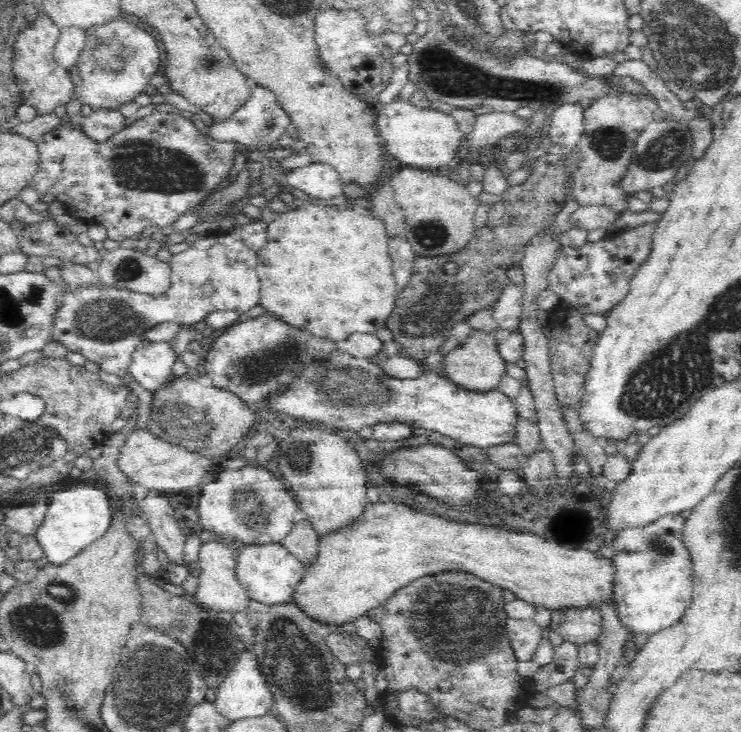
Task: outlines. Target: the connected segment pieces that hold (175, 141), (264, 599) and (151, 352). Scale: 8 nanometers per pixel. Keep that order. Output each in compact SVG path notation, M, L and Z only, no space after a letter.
M155 111L151 115L139 120L132 119L126 127L118 131L114 136L110 136L110 138L103 141L90 138L90 136L84 132L81 125L74 125L71 122L58 124L58 126L52 128L50 132L38 136L35 141L38 143L39 148L39 162L36 174L30 182L31 186L39 193L51 193L57 197L57 200L64 202L66 213L70 215L70 217L81 222L86 222L88 225L98 224L104 226L106 231L108 231L108 238L120 242L125 239L139 237L143 230L149 226L156 226L162 230L164 227L176 223L186 210L194 209L202 204L213 192L214 188L216 188L224 178L227 178L228 172L230 172L234 162L234 152L240 148L235 142L213 139L199 126L197 121L184 119L179 113L161 113L160 111Z
M256 542L237 546L237 560L235 566L236 579L240 586L249 594L251 600L257 600L266 605L290 603L294 588L298 586L305 564L290 554L281 542Z
M146 340L134 351L127 375L148 392L154 393L173 378L176 360L169 342Z

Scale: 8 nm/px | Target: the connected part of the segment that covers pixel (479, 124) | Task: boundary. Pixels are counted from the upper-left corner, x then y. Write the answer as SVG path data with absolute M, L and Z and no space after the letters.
M493 112L492 114L477 115L473 131L465 135L466 142L461 142L460 152L465 156L468 148L497 144L507 134L524 132L530 126L530 119L520 118L514 112Z

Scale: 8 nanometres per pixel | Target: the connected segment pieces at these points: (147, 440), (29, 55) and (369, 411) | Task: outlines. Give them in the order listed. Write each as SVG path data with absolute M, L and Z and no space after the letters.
M137 424L124 434L116 465L129 478L132 487L141 491L154 489L172 492L189 489L203 482L207 476L211 476L213 469L210 468L208 458L194 454L180 445L166 442Z
M40 6L36 16L18 30L15 36L11 71L17 85L23 90L26 102L37 109L38 115L52 112L58 105L68 103L74 94L74 85L67 68L60 66L52 54L60 31L49 14Z
M346 353L340 354L338 360L310 366L310 370L298 379L292 388L276 393L269 398L270 410L281 411L306 421L314 421L329 429L334 428L371 428L378 423L402 423L414 428L434 430L436 434L450 436L454 440L464 442L466 449L471 450L477 446L486 448L498 446L504 442L513 441L514 418L517 416L511 398L502 394L497 388L494 390L468 390L465 386L450 380L444 373L430 372L424 369L416 378L390 378L378 365L367 360L353 358Z

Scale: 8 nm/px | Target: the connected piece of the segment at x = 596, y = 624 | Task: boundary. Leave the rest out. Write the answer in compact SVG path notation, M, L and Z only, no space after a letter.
M566 609L552 612L548 627L563 641L581 648L588 643L600 644L603 624L604 619L598 609Z

